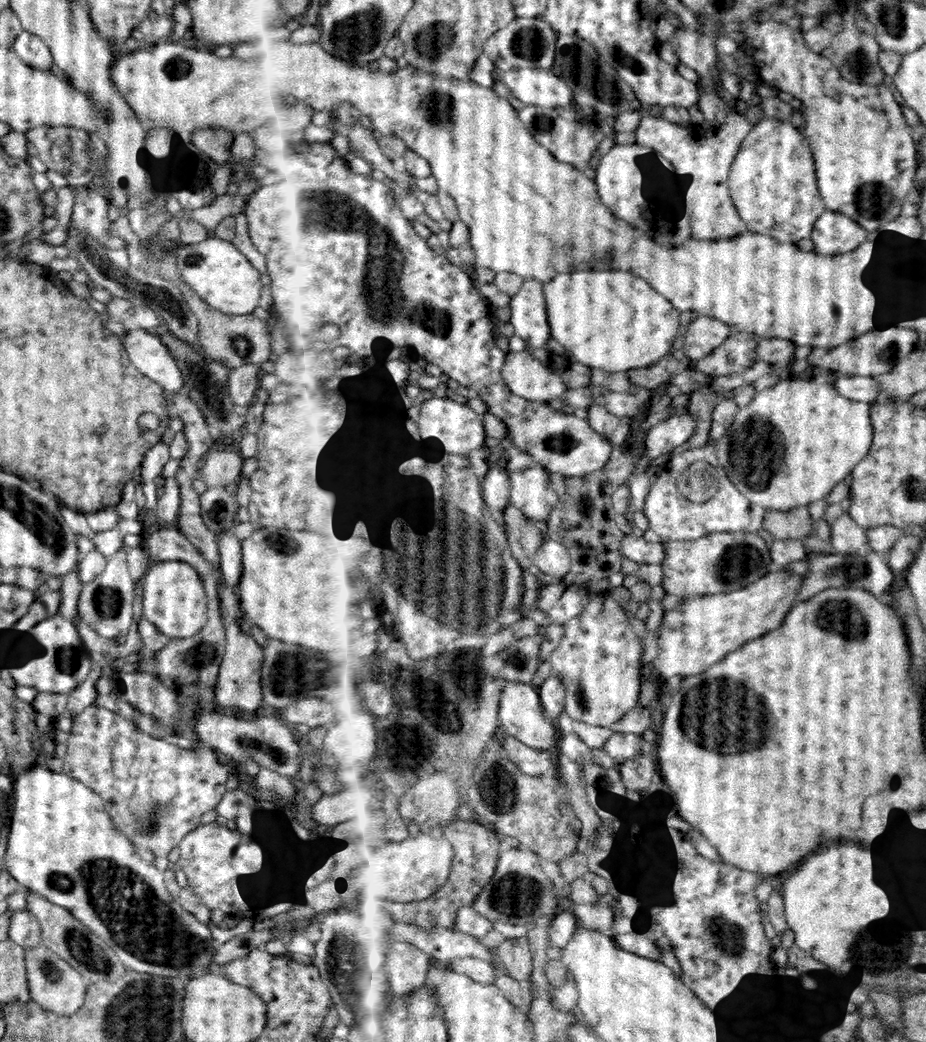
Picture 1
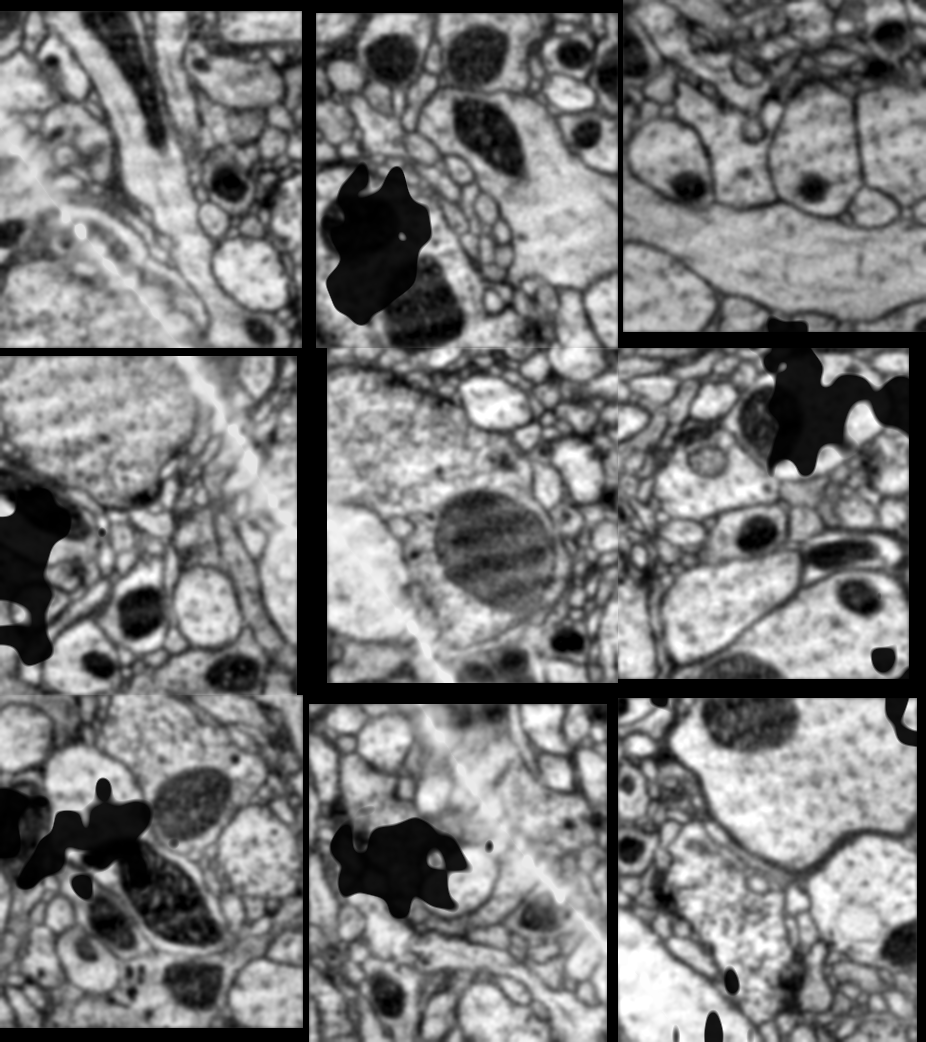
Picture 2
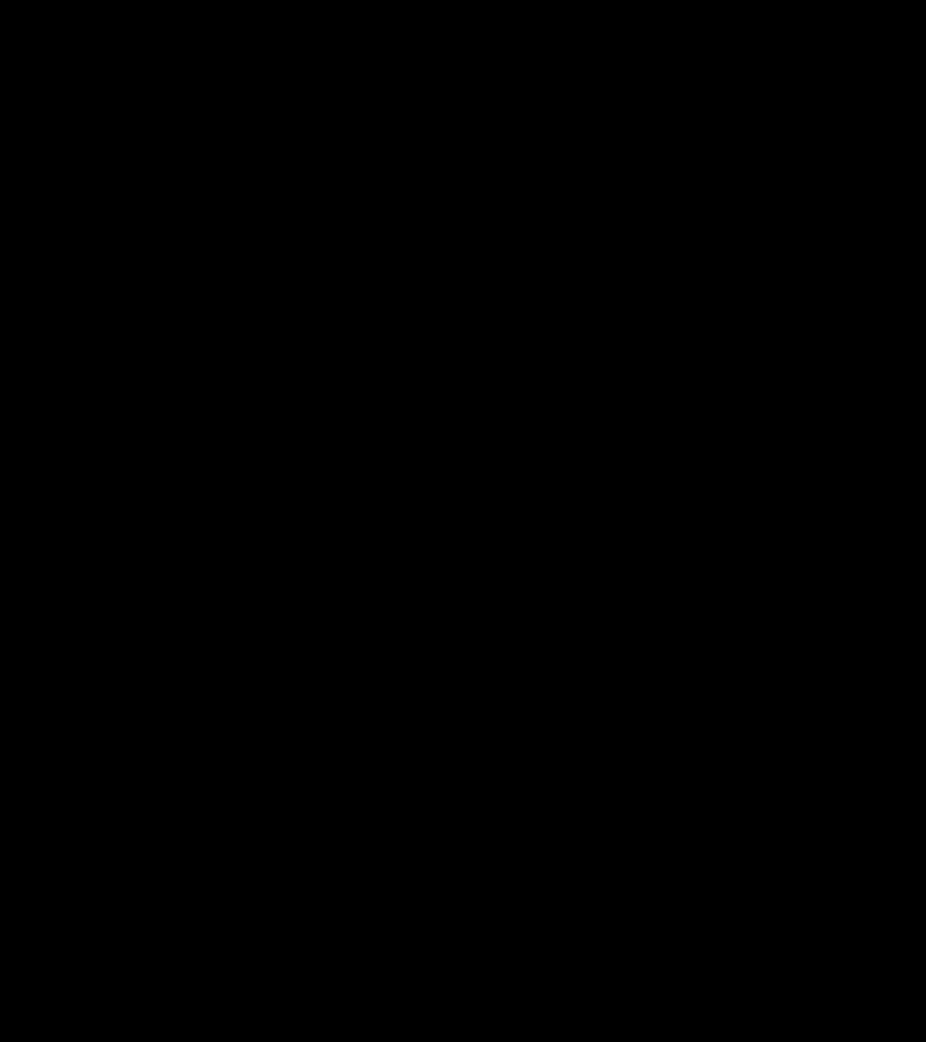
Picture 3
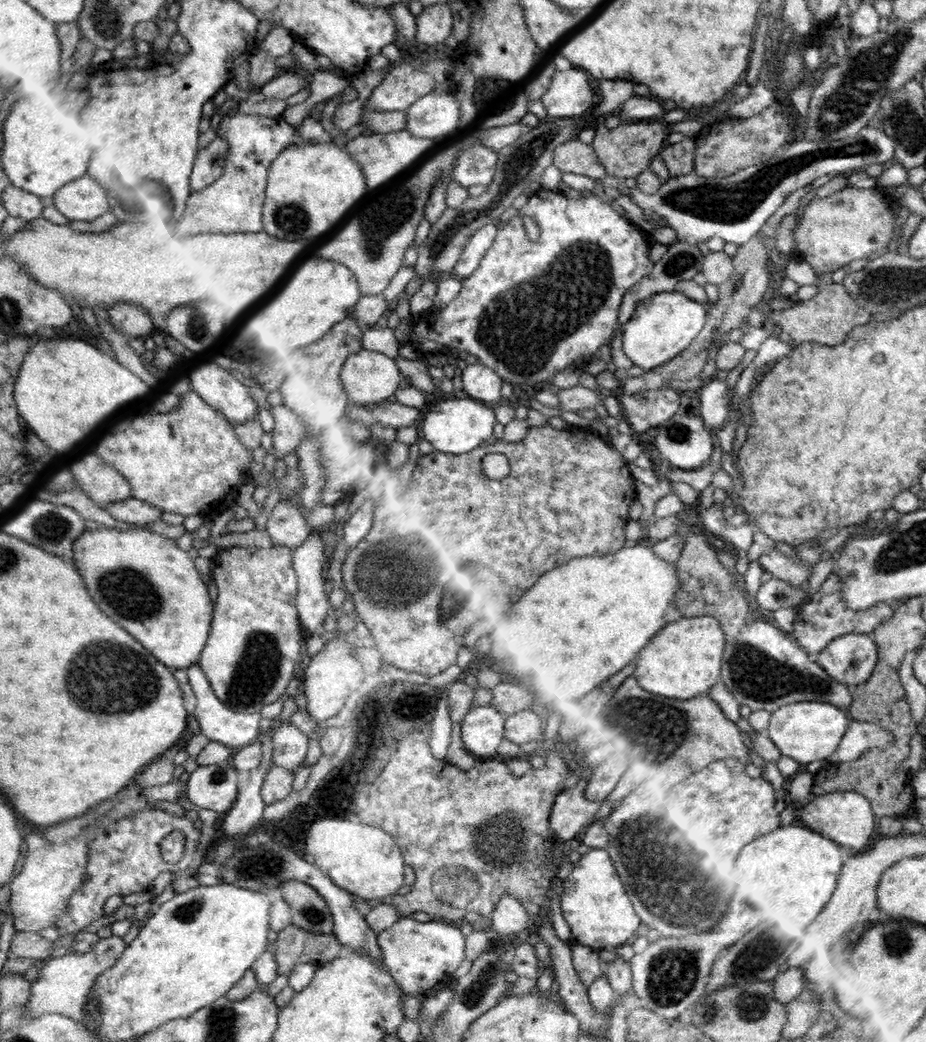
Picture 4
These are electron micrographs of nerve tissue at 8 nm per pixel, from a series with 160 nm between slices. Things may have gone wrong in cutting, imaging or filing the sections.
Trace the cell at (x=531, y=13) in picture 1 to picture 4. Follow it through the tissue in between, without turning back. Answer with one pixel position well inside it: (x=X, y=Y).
(x=433, y=25)

